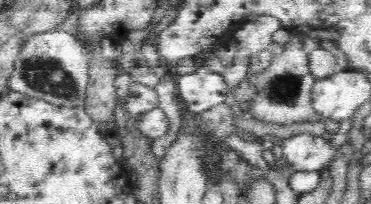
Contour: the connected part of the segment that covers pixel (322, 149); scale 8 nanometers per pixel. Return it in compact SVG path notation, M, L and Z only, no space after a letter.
M296 133L292 137L282 140L283 159L291 164L287 175L292 171L319 171L323 167L327 167L328 163L333 159L336 148L329 145L329 141L322 138L315 138Z

